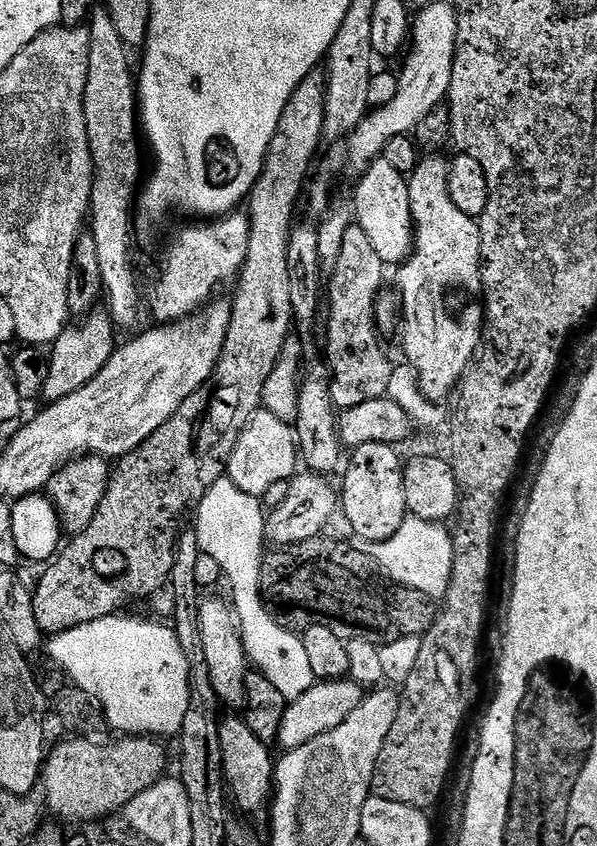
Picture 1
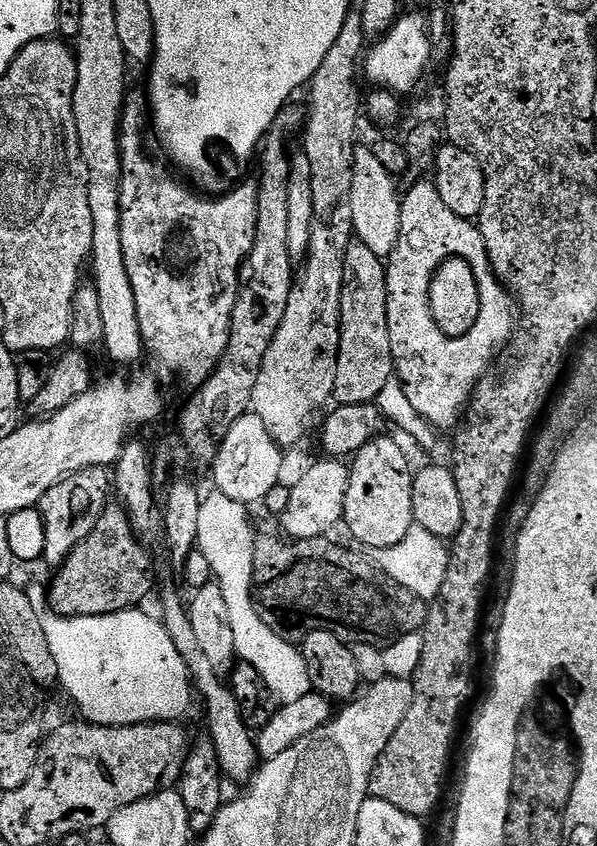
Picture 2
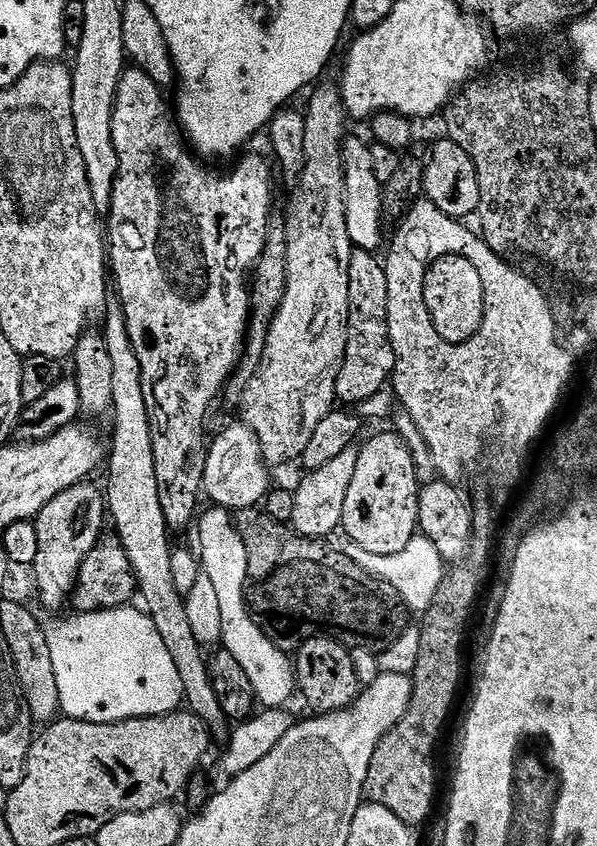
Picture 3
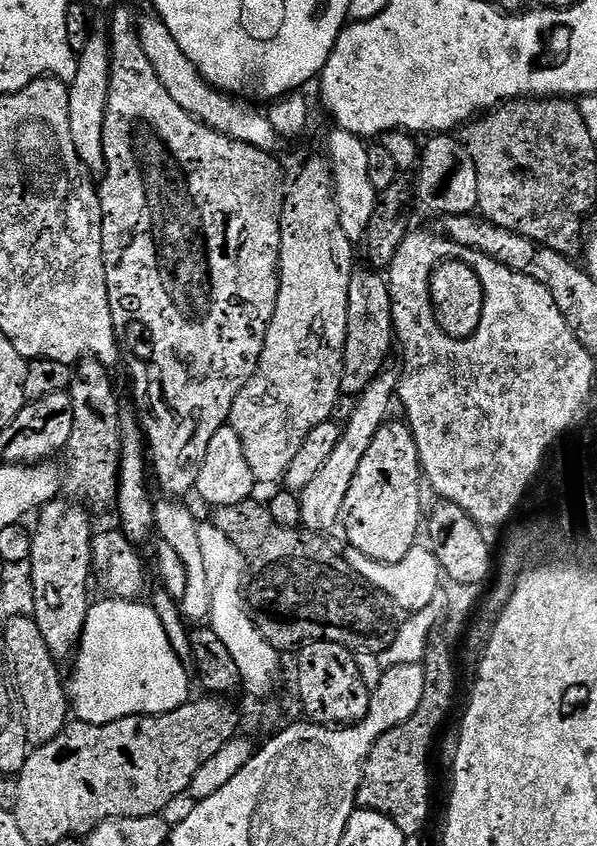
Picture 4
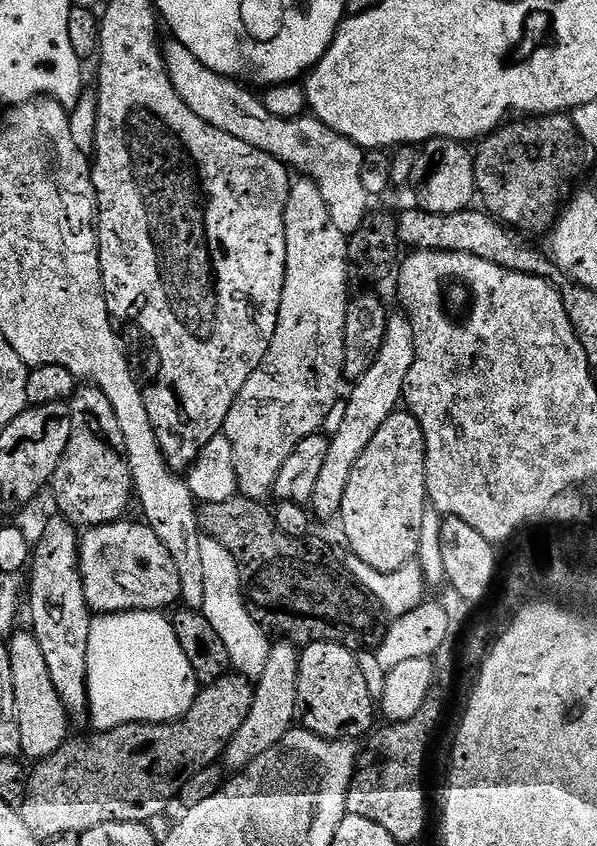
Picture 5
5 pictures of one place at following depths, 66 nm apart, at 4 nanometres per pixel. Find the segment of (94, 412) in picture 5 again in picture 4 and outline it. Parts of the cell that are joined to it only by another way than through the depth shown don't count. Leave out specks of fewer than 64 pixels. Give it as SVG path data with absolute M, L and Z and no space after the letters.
M85 358L72 370L72 385L67 394L74 406L74 430L62 463L62 492L89 510L111 509L116 503L120 481L122 430L120 429L120 400L112 385L109 365L101 360Z

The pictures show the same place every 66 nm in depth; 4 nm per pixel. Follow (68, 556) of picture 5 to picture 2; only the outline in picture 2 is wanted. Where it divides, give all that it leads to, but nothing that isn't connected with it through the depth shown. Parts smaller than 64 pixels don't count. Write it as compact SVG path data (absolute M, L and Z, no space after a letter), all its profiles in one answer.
M87 468L70 474L62 482L50 486L40 500L38 511L44 520L44 555L43 563L59 566L66 558L98 526L98 518L110 503L110 472L108 468Z

